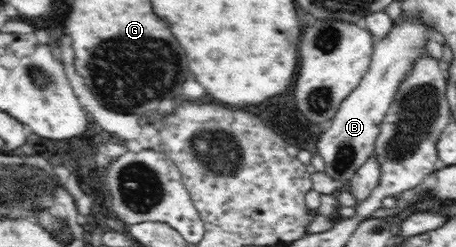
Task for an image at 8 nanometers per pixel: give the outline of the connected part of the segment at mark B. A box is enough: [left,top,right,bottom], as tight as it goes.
[316,20,431,181]

